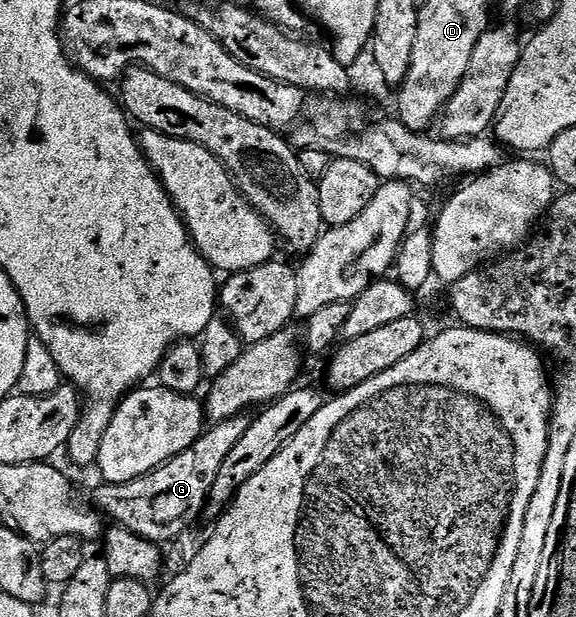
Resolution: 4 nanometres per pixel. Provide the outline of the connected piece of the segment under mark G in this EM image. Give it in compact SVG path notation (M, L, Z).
M241 414L217 421L182 454L176 455L162 467L128 483L104 484L91 493L91 503L101 515L111 518L119 527L128 528L159 544L178 537L207 507L210 490L227 455L249 429L250 418Z

